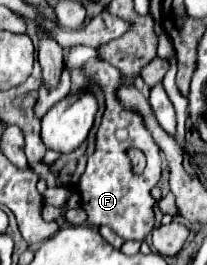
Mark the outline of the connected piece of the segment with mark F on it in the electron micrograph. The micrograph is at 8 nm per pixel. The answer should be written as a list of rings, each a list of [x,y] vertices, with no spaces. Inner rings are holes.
[[[99,57],[87,61],[85,72],[90,79],[100,84],[104,98],[106,98],[106,110],[96,134],[96,150],[92,156],[88,156],[86,170],[82,174],[82,208],[88,214],[88,224],[92,228],[110,226],[122,240],[144,240],[152,228],[154,228],[154,208],[156,200],[150,194],[150,186],[154,188],[160,180],[160,148],[156,146],[152,134],[144,126],[144,120],[138,112],[132,112],[124,108],[118,98],[116,90],[122,82],[120,72]],[[128,148],[140,148],[148,158],[148,172],[142,176],[136,176],[130,168],[130,160],[126,156]]]

